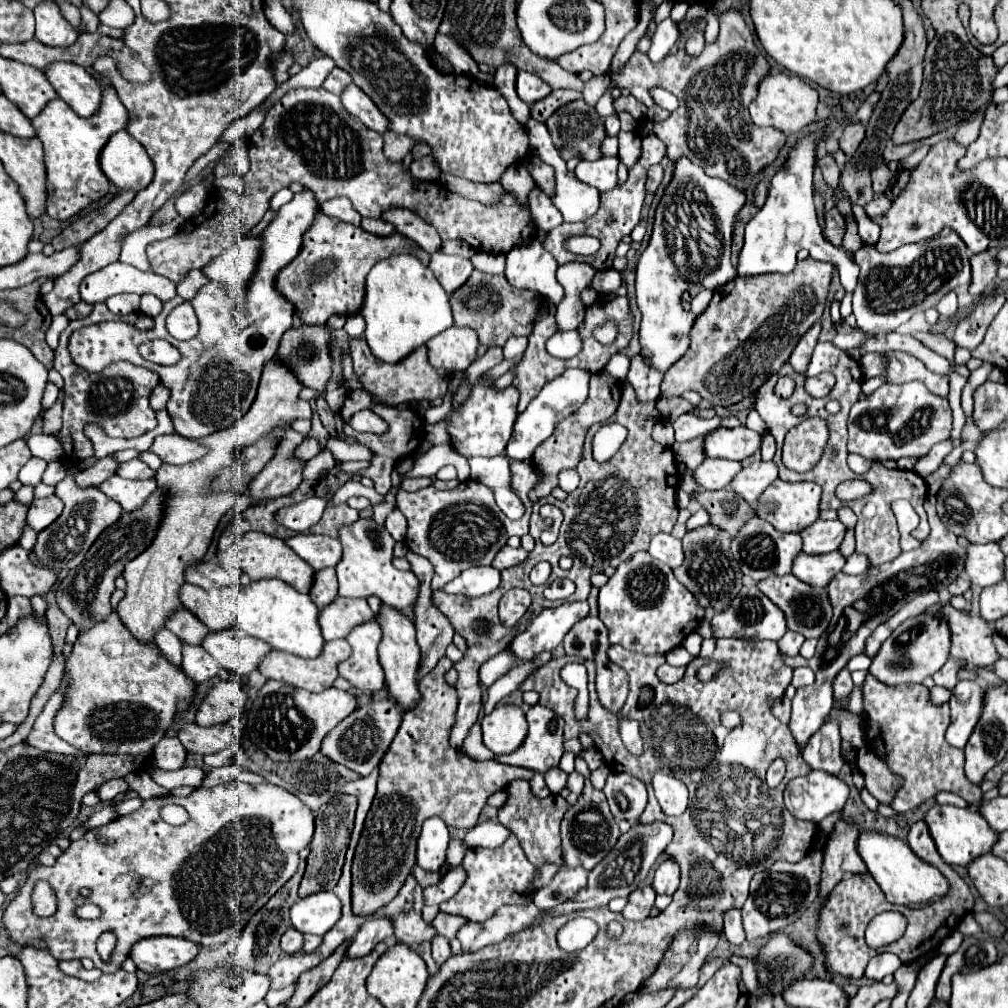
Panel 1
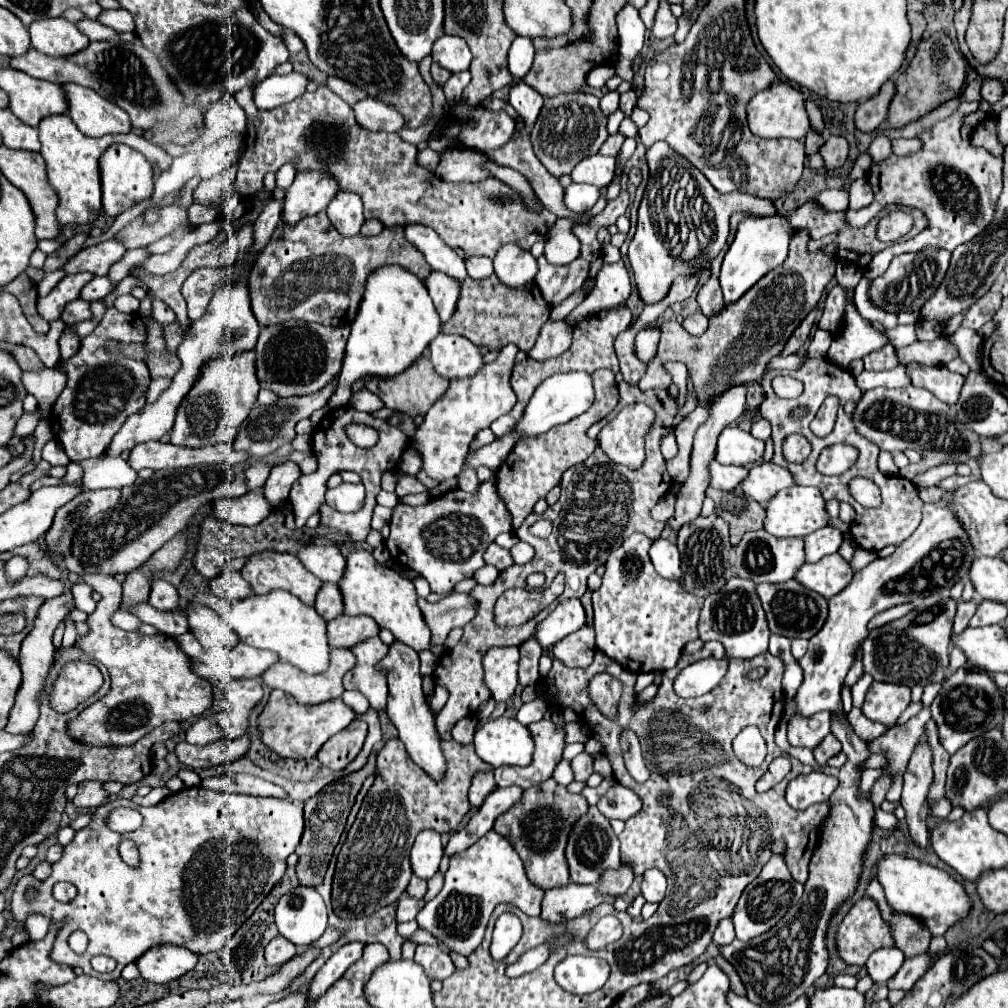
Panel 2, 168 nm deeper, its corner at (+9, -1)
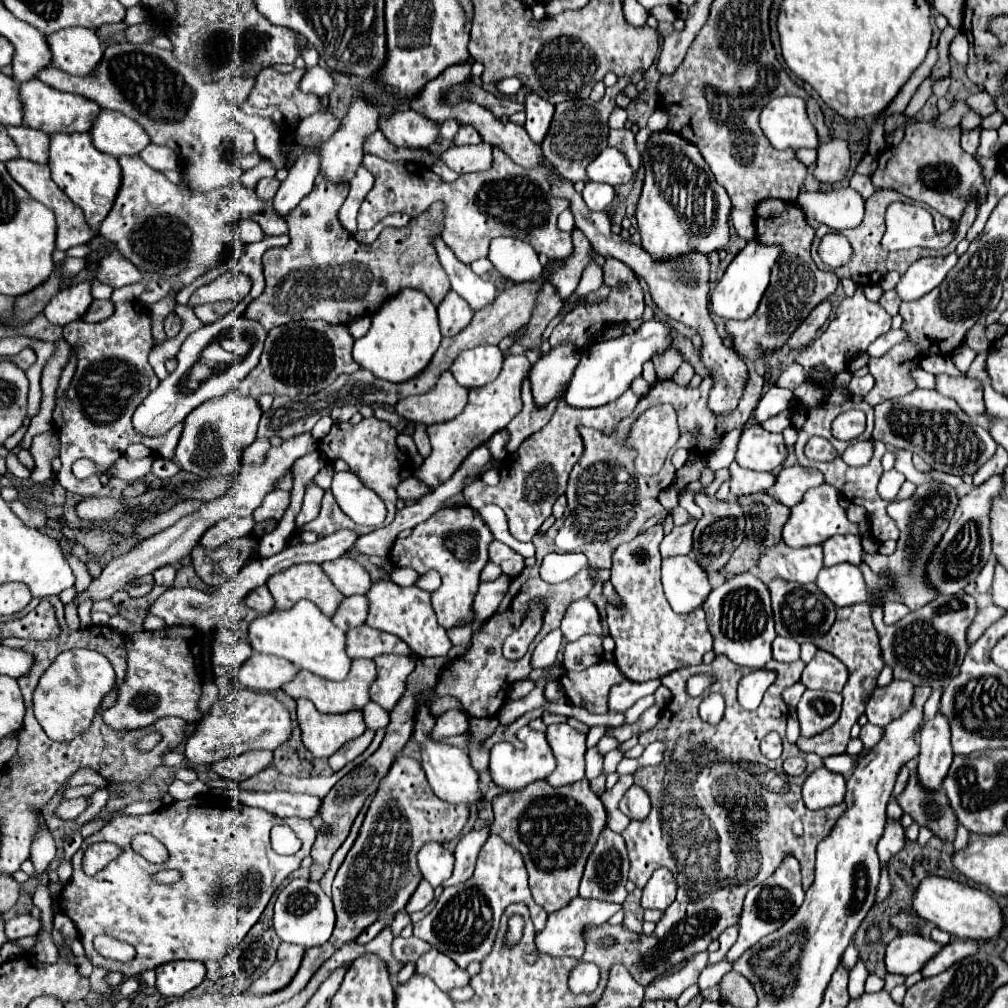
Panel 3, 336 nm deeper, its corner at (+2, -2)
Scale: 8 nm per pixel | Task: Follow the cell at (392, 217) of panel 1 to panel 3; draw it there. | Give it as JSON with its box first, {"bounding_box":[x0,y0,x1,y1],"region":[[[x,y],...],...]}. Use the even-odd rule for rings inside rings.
{"bounding_box":[436,237,496,311],"region":[[[440,237],[436,239],[436,251],[442,267],[450,277],[452,291],[458,293],[472,307],[472,311],[482,311],[484,307],[494,303],[496,287],[488,279],[476,275],[468,265],[458,261],[456,255],[448,249],[448,245]]]}

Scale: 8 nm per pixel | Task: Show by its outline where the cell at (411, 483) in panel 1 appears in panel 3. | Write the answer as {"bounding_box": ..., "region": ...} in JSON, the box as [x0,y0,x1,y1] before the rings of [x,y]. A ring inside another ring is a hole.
{"bounding_box":[396,477,430,501],"region":[[[408,477],[406,481],[402,481],[396,489],[398,499],[410,499],[410,501],[418,501],[420,497],[424,497],[424,493],[428,493],[430,487],[420,483],[416,477]]]}

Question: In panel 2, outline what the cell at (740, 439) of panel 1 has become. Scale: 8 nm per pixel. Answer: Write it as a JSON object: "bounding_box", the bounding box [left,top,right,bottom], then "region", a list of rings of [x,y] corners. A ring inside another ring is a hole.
{"bounding_box":[715,426,765,466],"region":[[[727,426],[719,436],[715,458],[721,464],[747,466],[747,464],[755,464],[761,460],[763,446],[765,442],[753,438],[749,432],[737,426]]]}

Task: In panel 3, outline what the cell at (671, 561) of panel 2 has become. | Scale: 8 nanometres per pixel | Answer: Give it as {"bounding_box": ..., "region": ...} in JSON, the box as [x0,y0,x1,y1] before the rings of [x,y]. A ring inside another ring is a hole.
{"bounding_box":[662,557,712,613],"region":[[[690,557],[664,559],[662,585],[668,603],[676,613],[690,613],[702,607],[712,591],[708,573]]]}

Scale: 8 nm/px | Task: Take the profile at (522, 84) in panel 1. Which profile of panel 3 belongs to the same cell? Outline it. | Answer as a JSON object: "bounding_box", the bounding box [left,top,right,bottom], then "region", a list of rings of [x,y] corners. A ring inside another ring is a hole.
{"bounding_box":[524,93,554,145],"region":[[[534,93],[526,95],[524,105],[526,105],[526,125],[524,127],[530,135],[530,139],[540,145],[544,141],[548,129],[550,129],[550,121],[552,121],[552,115],[554,115],[554,105],[540,99]]]}

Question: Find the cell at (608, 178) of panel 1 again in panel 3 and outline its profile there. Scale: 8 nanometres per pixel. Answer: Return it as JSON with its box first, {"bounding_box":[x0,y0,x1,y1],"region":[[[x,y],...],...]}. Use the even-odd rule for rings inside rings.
{"bounding_box":[588,147,634,187],"region":[[[606,147],[590,165],[588,165],[588,177],[596,183],[608,183],[612,187],[628,183],[632,179],[634,171],[622,151],[616,147]]]}

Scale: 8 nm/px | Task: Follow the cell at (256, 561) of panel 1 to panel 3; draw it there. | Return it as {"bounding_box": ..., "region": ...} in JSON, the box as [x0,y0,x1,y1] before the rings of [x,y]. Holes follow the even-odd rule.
{"bounding_box":[268,565,344,617],"region":[[[296,565],[268,579],[268,589],[278,609],[290,609],[296,601],[308,599],[318,605],[324,615],[332,617],[344,595],[334,587],[320,565]]]}

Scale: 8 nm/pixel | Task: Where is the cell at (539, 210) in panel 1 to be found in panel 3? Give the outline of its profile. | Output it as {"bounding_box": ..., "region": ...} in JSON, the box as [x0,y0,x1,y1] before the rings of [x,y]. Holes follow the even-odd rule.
{"bounding_box":[442,143,492,173],"region":[[[488,143],[464,145],[464,147],[456,145],[442,153],[442,161],[458,173],[482,171],[488,165],[492,165],[492,147]]]}

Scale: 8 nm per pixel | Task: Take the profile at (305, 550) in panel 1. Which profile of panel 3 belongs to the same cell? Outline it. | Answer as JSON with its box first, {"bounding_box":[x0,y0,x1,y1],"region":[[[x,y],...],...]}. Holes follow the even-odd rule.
{"bounding_box":[322,559,372,597],"region":[[[336,559],[322,563],[324,573],[332,579],[336,589],[350,597],[350,595],[366,595],[372,587],[372,579],[368,571],[354,559]]]}

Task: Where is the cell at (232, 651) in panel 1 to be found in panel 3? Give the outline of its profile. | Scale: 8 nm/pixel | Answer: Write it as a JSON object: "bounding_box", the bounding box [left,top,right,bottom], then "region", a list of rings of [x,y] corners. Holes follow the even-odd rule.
{"bounding_box":[238,653,298,693],"region":[[[252,653],[252,657],[238,671],[240,683],[252,691],[274,693],[280,691],[298,675],[298,669],[280,657]]]}

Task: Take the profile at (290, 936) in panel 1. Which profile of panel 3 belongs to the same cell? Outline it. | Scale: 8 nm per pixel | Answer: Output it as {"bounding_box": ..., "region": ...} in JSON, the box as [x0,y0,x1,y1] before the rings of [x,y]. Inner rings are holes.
{"bounding_box":[246,943,306,995],"region":[[[282,943],[278,947],[278,959],[272,965],[272,969],[268,969],[266,975],[262,975],[260,979],[256,979],[246,989],[246,993],[250,993],[250,995],[268,995],[268,993],[276,993],[276,991],[284,989],[286,985],[290,985],[290,981],[294,979],[294,975],[300,969],[304,951],[306,949],[300,947],[300,945]]]}

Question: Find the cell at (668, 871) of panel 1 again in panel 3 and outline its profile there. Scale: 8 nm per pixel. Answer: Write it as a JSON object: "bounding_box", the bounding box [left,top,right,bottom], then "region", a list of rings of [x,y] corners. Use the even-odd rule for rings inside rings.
{"bounding_box":[640,867,678,911],"region":[[[664,867],[656,869],[644,887],[644,893],[640,899],[642,909],[666,911],[672,905],[672,901],[676,899],[676,889],[678,889],[676,877]]]}

